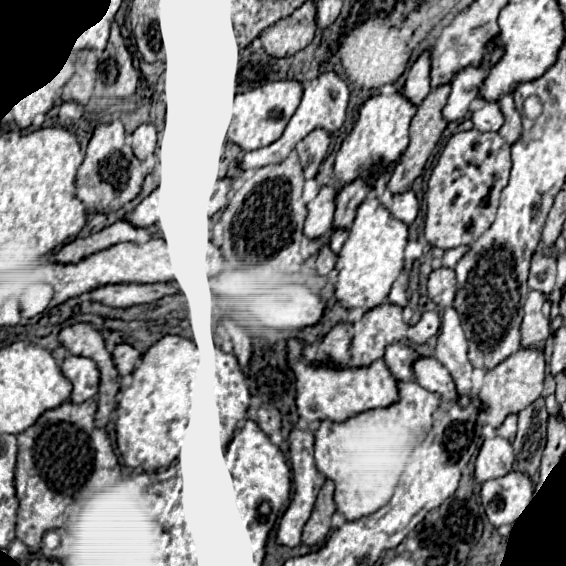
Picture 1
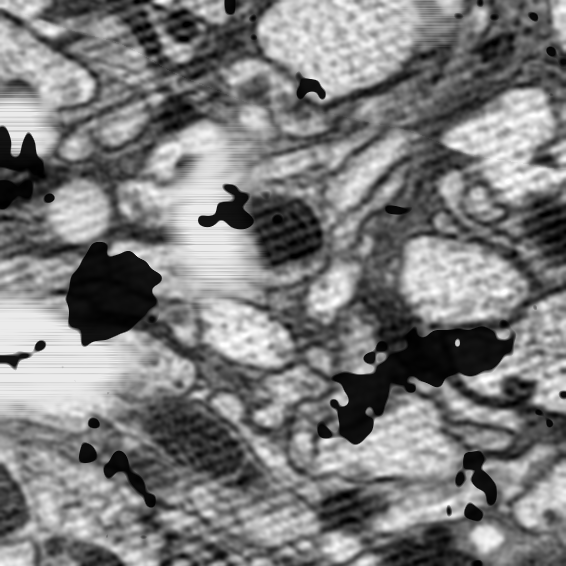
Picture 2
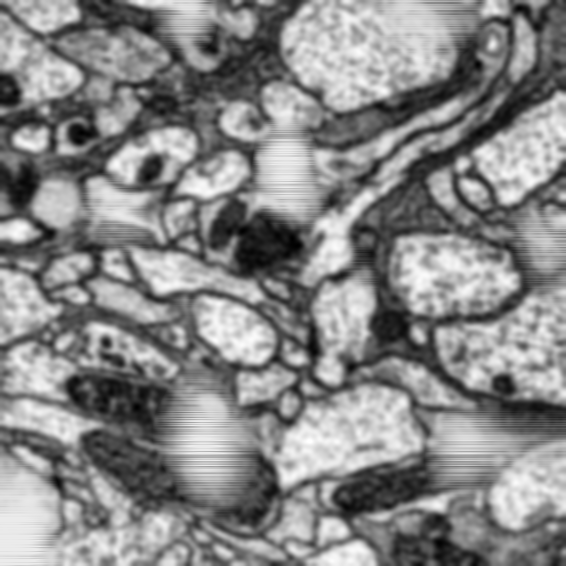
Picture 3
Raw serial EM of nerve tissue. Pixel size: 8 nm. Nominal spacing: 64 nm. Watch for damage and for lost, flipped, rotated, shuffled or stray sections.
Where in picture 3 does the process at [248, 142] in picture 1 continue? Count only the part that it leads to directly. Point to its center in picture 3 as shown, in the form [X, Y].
[158, 156]

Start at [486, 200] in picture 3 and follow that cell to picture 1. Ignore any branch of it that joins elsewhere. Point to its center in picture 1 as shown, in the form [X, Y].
[78, 369]

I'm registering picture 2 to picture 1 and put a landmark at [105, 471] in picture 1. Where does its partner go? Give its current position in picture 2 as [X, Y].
[545, 274]

